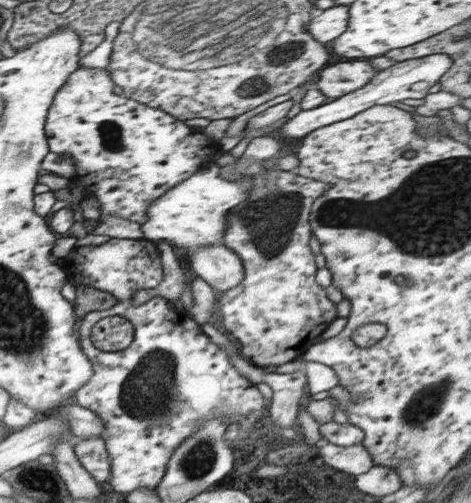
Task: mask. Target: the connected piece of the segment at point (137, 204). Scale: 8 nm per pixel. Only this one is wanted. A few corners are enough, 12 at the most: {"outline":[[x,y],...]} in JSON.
{"outline":[[79,66],[45,120],[51,152],[110,214],[154,200],[221,150]]}

